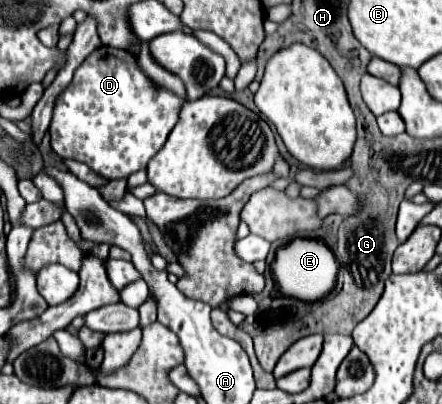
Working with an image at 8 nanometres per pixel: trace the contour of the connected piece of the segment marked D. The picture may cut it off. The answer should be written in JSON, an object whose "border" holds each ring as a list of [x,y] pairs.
{"border":[[[100,47],[74,71],[74,77],[66,91],[62,91],[54,101],[52,121],[50,121],[50,145],[62,159],[76,159],[86,163],[92,171],[104,179],[122,179],[132,173],[146,169],[148,161],[166,143],[168,133],[178,121],[180,105],[186,99],[176,97],[166,89],[158,89],[146,75],[138,69],[136,57],[124,49]]]}

